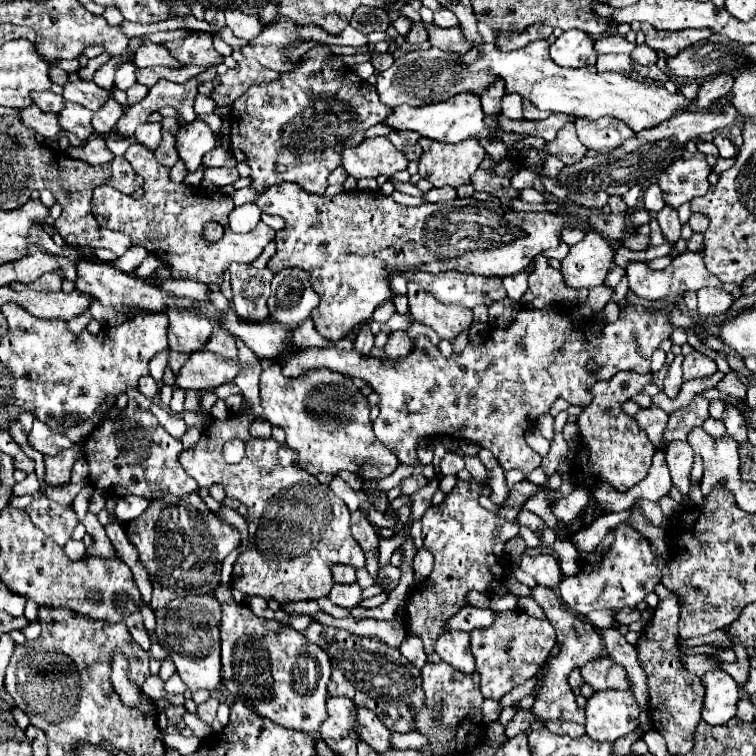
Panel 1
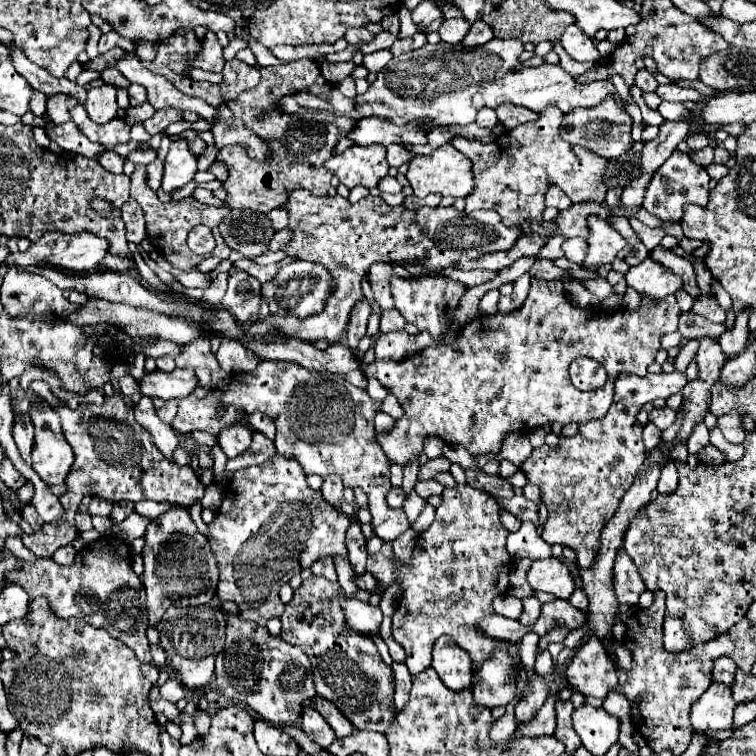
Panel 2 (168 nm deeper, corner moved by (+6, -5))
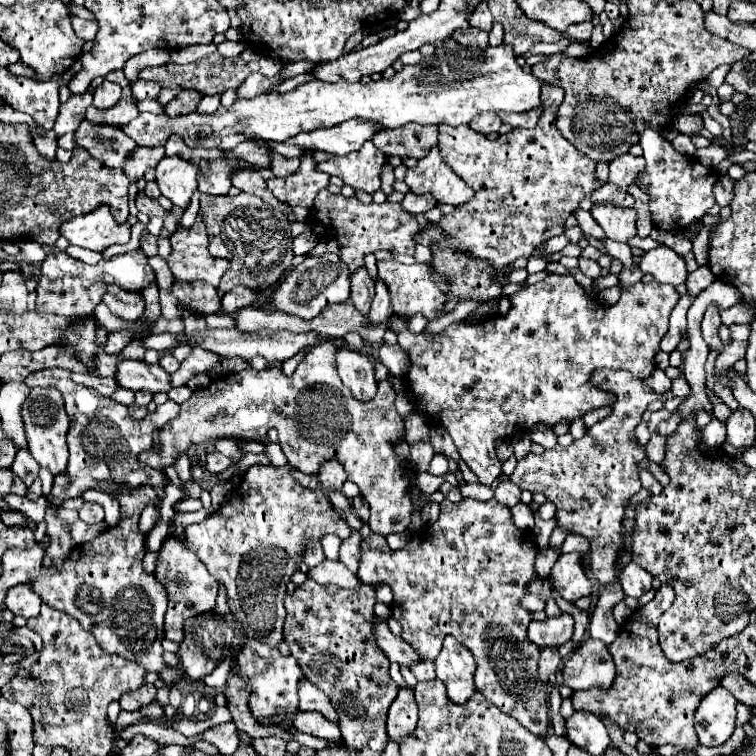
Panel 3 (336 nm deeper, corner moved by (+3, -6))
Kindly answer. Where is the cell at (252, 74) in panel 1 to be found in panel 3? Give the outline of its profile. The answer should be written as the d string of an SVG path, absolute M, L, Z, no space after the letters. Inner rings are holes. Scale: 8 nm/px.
M217 52L187 64L187 66L177 66L177 64L165 64L165 66L157 66L157 68L145 68L139 72L141 80L153 80L153 82L161 82L163 88L181 88L181 90L195 90L201 92L201 96L207 94L223 94L225 90L233 88L237 90L241 86L241 82L251 74L249 66L237 56L237 58L221 58Z

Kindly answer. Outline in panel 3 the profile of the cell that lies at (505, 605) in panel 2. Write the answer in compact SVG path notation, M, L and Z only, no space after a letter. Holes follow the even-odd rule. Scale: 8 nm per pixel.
M527 594L523 600L521 600L521 606L529 612L535 612L535 610L543 610L545 608L545 602L533 594Z

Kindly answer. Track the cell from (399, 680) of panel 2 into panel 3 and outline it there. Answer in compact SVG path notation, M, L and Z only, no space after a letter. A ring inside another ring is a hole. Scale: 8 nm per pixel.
M399 688L397 698L393 700L387 716L387 732L389 738L399 742L405 734L413 730L417 724L417 704L411 688Z

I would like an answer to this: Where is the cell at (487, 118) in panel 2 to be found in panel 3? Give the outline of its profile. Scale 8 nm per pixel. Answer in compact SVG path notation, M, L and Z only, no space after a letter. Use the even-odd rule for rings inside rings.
M485 112L485 114L479 114L477 118L473 118L473 122L469 124L473 130L477 130L479 134L489 134L489 132L497 132L499 126L501 126L501 120L497 114L493 112Z

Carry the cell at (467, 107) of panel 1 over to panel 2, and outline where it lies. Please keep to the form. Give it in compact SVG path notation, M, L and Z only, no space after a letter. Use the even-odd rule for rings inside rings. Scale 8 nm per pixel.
M366 117L354 123L354 129L350 129L350 133L346 135L350 141L354 141L354 145L360 147L368 147L368 145L390 145L390 143L426 143L426 129L410 123L404 127L396 127L386 119L378 119L378 117Z

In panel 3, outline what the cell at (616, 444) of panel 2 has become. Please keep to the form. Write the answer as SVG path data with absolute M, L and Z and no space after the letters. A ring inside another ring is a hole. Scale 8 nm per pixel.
M593 370L591 384L603 392L611 392L617 398L611 416L599 420L585 432L583 438L575 440L567 448L555 446L543 454L529 452L517 462L517 468L509 480L521 490L545 494L547 500L557 506L557 526L563 526L571 534L581 534L589 540L589 568L601 584L609 584L615 578L617 554L623 546L623 508L641 488L639 464L647 460L645 448L641 448L635 438L635 428L641 422L649 402L659 400L661 394L653 392L645 380L627 370Z

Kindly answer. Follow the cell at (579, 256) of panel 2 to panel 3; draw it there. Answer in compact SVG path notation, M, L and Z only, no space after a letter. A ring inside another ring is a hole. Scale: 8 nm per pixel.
M579 258L579 268L589 278L599 278L599 274L601 274L601 266L589 258Z

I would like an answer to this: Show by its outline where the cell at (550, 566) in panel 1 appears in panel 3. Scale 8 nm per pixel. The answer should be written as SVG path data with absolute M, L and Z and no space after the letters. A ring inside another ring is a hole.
M577 552L561 554L551 568L549 578L553 580L555 592L567 602L575 602L593 592L593 584L583 570L583 556Z

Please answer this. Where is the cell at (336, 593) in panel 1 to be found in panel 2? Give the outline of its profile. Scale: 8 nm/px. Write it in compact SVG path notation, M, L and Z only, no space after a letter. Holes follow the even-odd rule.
M342 599L342 609L346 611L348 623L358 629L358 633L366 633L370 637L380 637L382 611L380 607L372 607L370 603L362 603L358 599Z

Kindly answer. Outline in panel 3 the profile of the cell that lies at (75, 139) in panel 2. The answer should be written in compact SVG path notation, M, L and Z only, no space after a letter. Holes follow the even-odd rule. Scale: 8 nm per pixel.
M85 120L75 130L75 138L77 146L85 148L93 158L113 168L121 168L125 158L135 148L135 142L123 130L113 126L93 126Z

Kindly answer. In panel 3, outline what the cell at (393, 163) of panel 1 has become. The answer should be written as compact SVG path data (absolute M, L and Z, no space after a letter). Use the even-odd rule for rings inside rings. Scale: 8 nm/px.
M365 142L365 146L353 154L319 162L317 170L339 176L353 190L373 194L381 186L381 170L385 164L387 156L379 148L375 148L373 142Z

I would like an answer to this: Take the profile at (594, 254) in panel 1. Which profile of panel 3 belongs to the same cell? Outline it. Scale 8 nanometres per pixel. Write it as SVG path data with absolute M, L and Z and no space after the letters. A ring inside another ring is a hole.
M601 204L601 206L591 208L591 216L603 228L605 236L615 240L615 242L627 242L633 236L637 236L633 208L621 210L621 208L609 206L609 204Z

